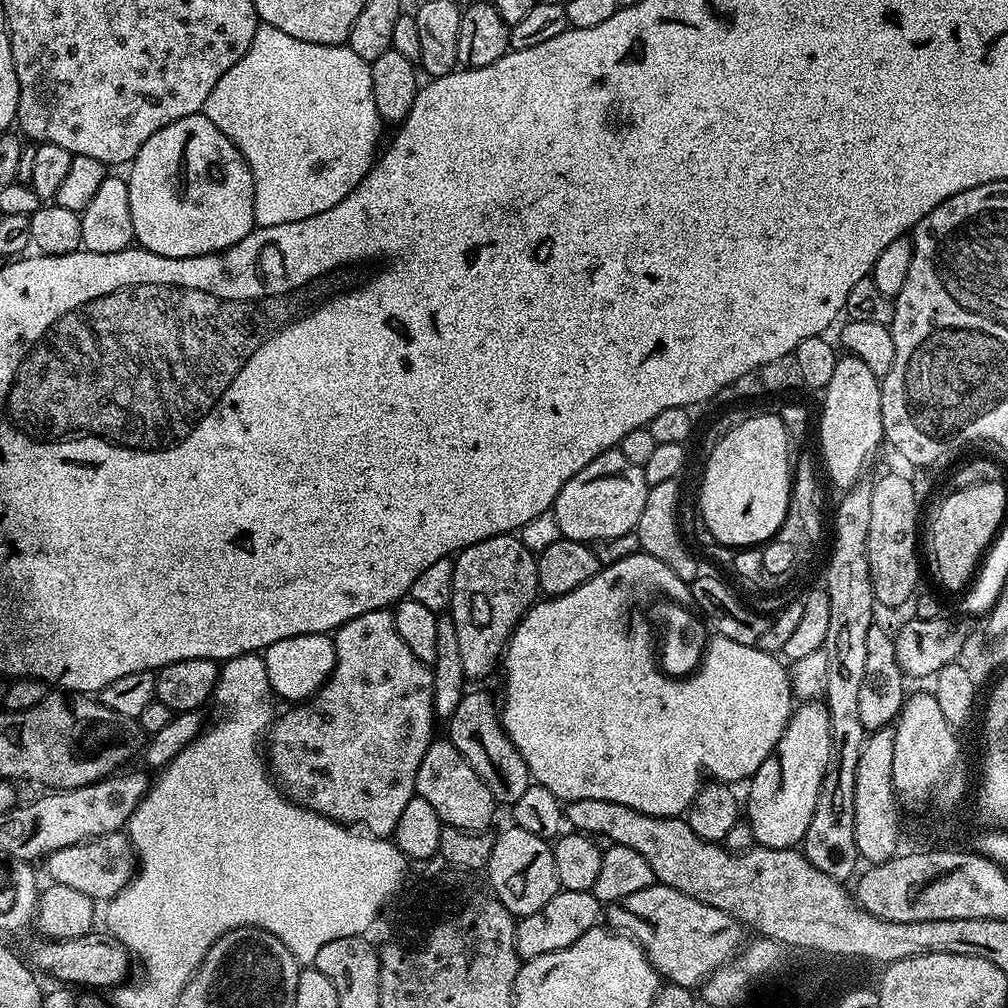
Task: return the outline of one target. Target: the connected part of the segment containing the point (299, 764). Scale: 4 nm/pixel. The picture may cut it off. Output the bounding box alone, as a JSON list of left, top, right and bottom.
[266,608,434,838]

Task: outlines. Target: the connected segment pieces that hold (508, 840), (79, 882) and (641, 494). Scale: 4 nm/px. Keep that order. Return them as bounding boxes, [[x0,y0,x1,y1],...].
[[486,826,561,918],[46,831,138,902],[554,450,649,542]]

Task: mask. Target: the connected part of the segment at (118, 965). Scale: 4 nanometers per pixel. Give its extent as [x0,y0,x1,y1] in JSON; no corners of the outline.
[30,930,130,990]

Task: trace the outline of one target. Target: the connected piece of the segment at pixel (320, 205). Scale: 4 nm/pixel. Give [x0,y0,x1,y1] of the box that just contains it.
[202,23,382,228]

